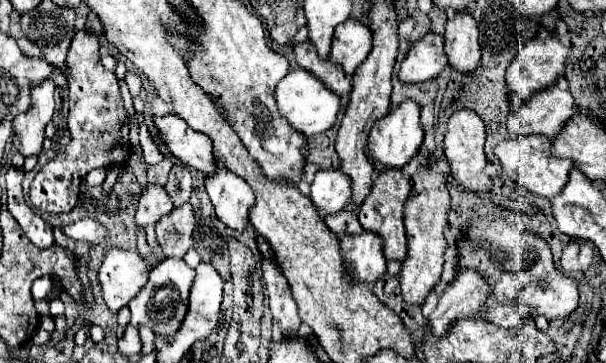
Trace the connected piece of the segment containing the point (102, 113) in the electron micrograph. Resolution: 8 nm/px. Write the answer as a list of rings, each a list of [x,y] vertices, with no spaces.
[[[86,30],[76,32],[70,42],[70,50],[66,56],[68,68],[68,130],[70,130],[70,144],[64,152],[56,154],[50,162],[46,162],[40,172],[36,174],[30,186],[30,202],[40,212],[50,214],[64,214],[76,206],[78,200],[78,186],[76,182],[82,180],[94,168],[124,168],[130,158],[130,118],[126,114],[118,80],[114,72],[104,70],[100,64],[98,54],[98,38],[88,34]]]

